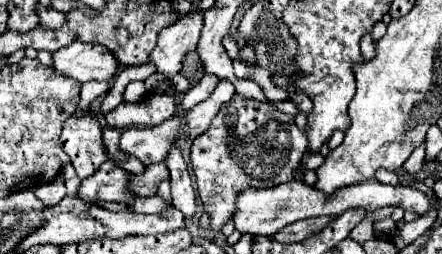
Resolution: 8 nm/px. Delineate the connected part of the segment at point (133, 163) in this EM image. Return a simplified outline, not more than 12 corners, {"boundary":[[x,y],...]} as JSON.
{"boundary":[[131,156],[125,163],[112,159],[118,167],[131,174],[142,174],[146,167]]}

